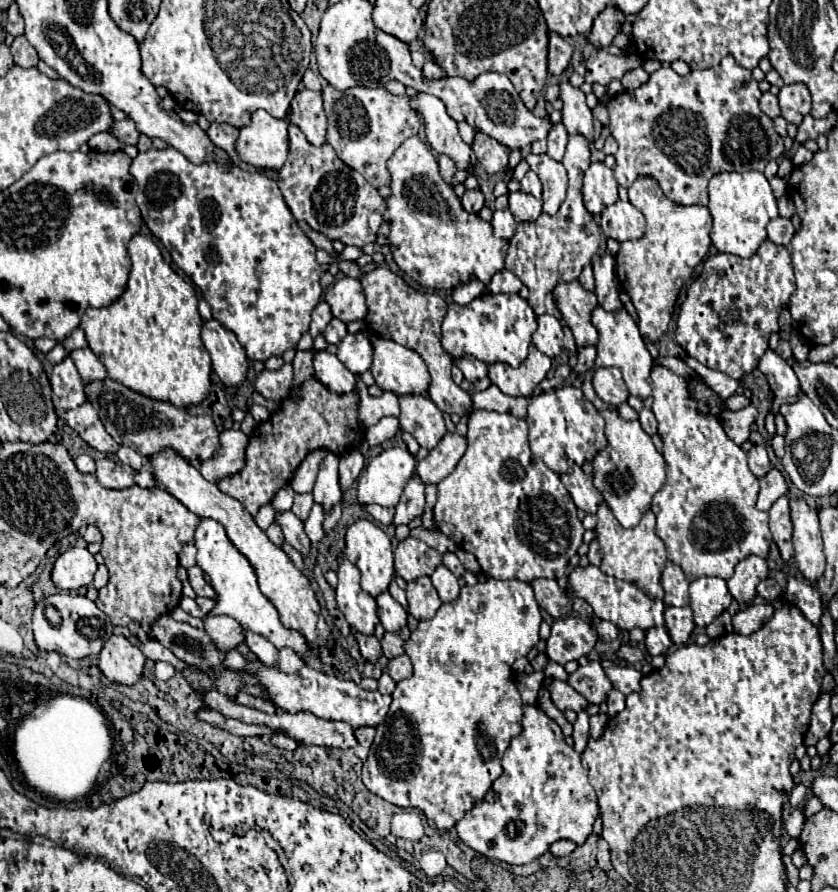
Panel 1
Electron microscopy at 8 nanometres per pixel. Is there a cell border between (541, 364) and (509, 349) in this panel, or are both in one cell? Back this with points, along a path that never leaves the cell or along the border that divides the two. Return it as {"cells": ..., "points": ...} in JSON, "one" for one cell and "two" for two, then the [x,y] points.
{"cells":"two","points":[[488,365],[493,364],[494,362],[505,362],[506,364],[510,364],[510,366],[517,368],[528,355],[531,343]]}

